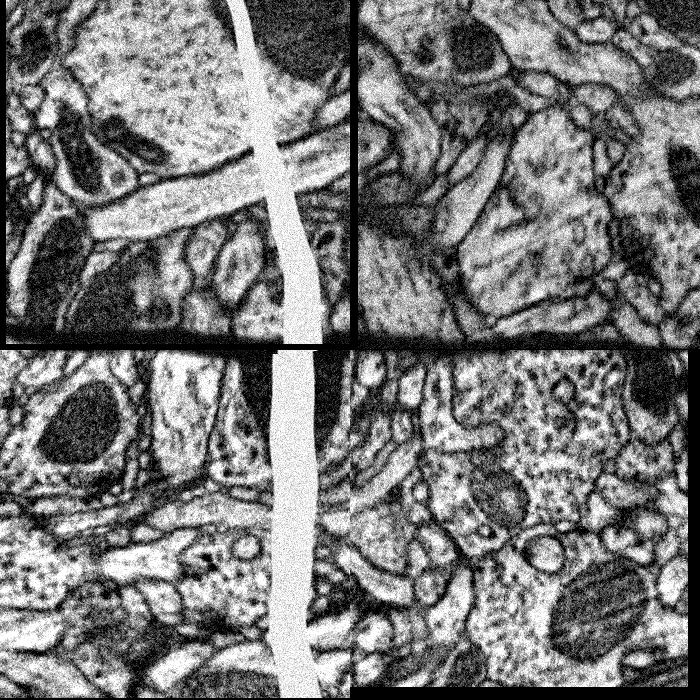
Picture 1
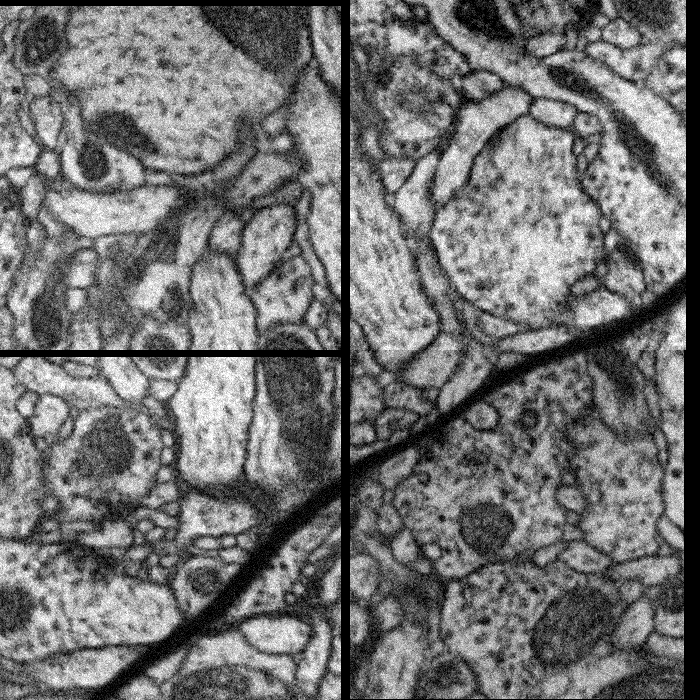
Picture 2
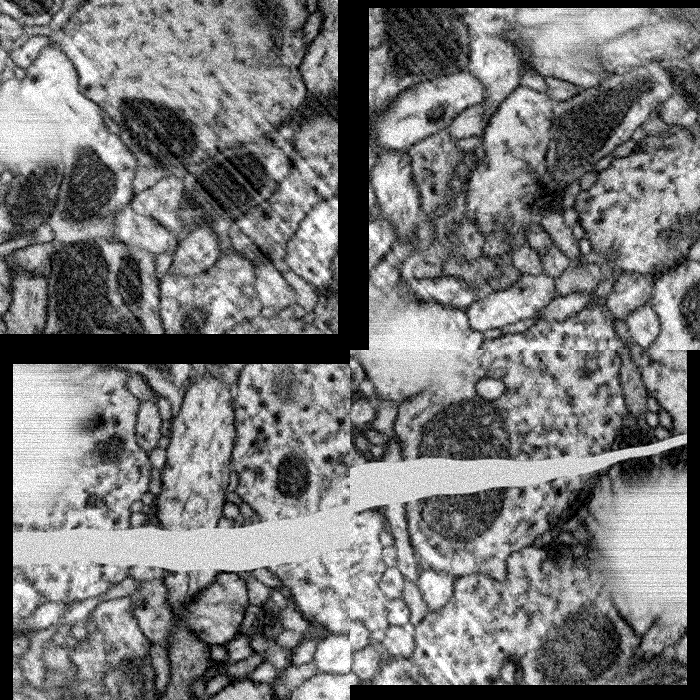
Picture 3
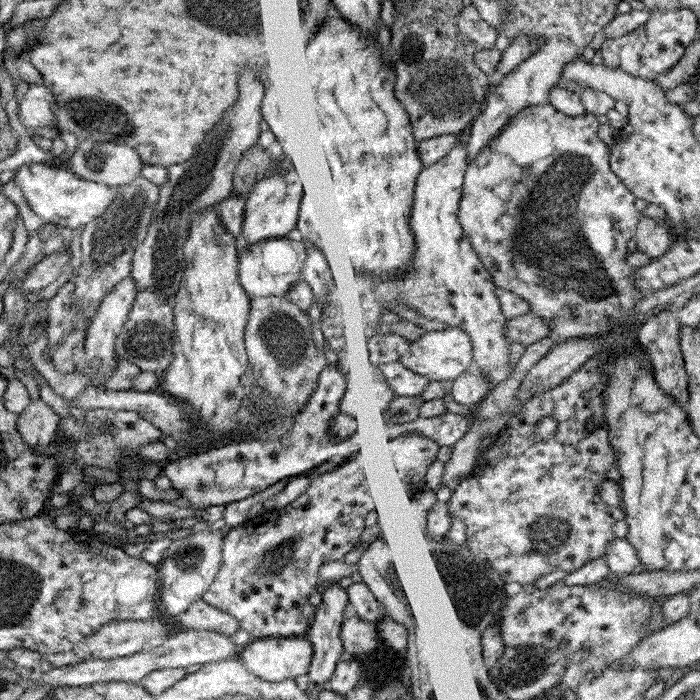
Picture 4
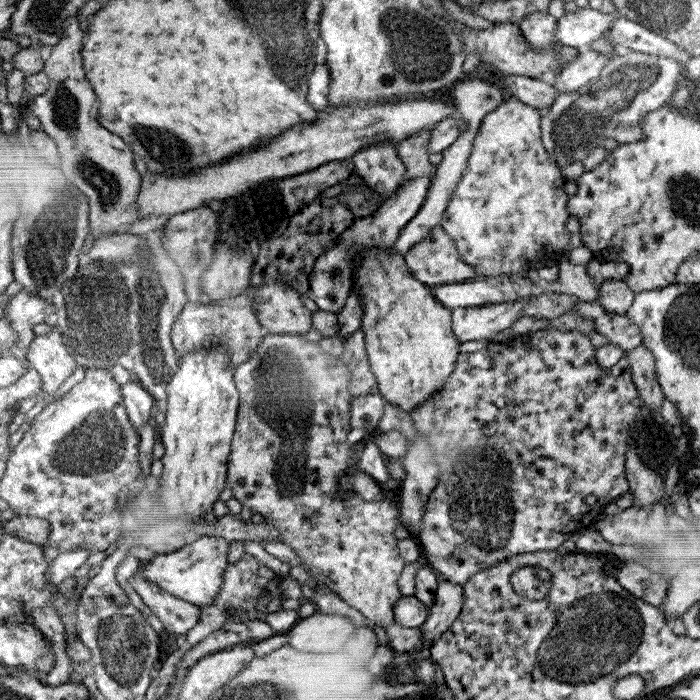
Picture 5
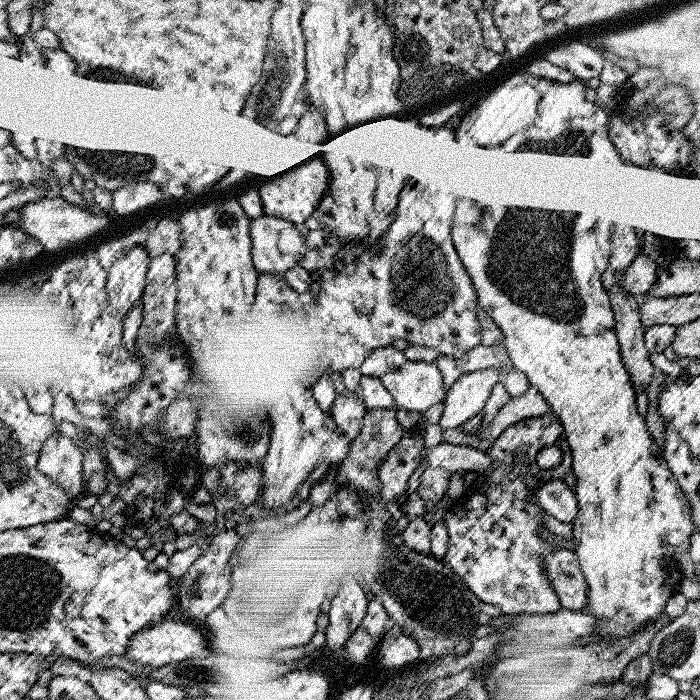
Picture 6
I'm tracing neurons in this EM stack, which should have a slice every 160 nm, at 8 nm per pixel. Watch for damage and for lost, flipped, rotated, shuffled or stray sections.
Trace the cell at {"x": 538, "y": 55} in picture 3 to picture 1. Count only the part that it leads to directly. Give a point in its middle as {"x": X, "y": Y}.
{"x": 563, "y": 3}

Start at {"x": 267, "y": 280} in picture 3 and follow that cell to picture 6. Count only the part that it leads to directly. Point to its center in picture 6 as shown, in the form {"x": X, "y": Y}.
{"x": 278, "y": 242}

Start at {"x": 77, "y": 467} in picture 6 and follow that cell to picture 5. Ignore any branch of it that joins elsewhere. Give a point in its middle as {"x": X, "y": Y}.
{"x": 47, "y": 354}

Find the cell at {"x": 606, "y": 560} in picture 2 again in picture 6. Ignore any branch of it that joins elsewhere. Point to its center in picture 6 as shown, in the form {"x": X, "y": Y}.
{"x": 563, "y": 567}

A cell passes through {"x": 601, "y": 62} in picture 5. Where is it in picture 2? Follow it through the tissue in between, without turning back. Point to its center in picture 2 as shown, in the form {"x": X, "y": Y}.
{"x": 555, "y": 113}

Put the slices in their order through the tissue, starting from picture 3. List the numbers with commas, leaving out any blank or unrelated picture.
3, 5, 1, 2, 4, 6

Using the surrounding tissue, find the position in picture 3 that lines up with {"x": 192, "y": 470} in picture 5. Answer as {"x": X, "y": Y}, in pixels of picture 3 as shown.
{"x": 204, "y": 465}

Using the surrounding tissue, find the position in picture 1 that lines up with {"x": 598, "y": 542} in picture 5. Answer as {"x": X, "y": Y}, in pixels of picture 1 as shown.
{"x": 600, "y": 510}

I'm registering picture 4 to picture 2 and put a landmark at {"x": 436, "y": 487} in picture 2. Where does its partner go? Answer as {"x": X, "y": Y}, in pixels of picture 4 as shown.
{"x": 481, "y": 494}

